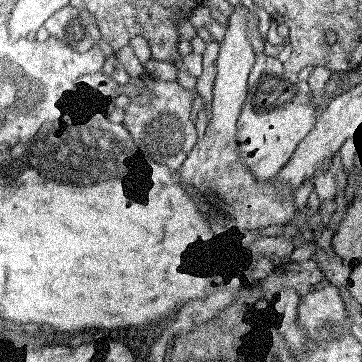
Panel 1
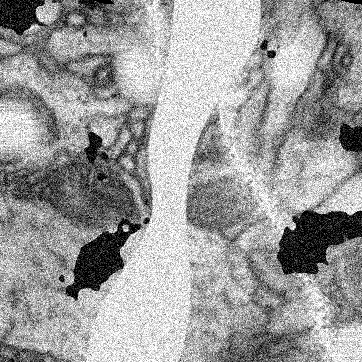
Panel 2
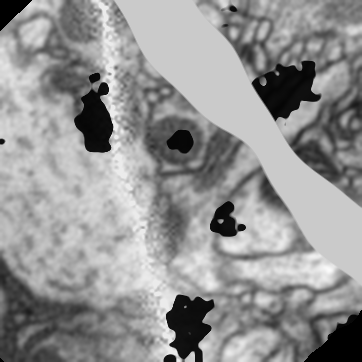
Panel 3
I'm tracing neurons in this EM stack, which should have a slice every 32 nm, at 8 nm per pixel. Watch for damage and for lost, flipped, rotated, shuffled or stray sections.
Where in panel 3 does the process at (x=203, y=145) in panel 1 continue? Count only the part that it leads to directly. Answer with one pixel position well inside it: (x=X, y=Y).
(x=196, y=200)

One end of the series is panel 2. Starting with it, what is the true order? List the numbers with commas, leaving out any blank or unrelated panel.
2, 3, 1

